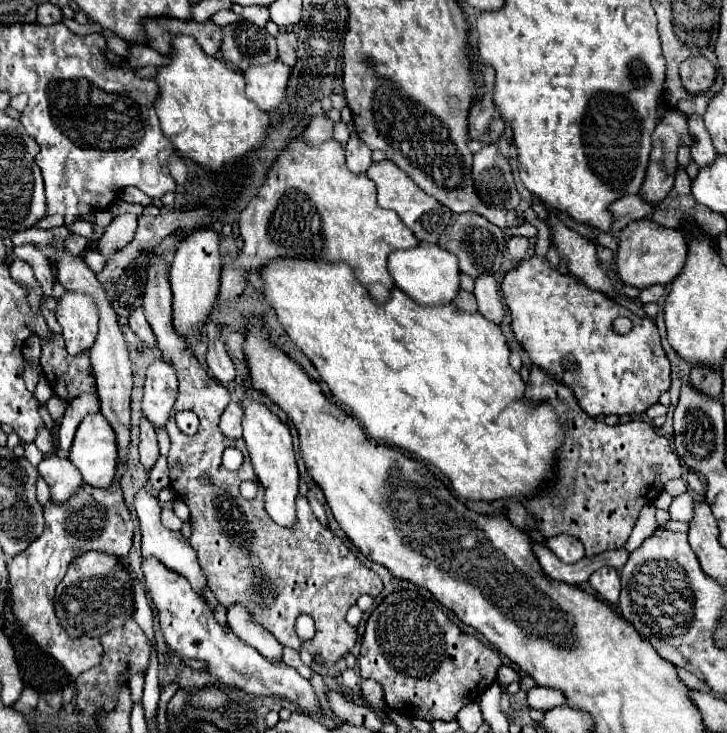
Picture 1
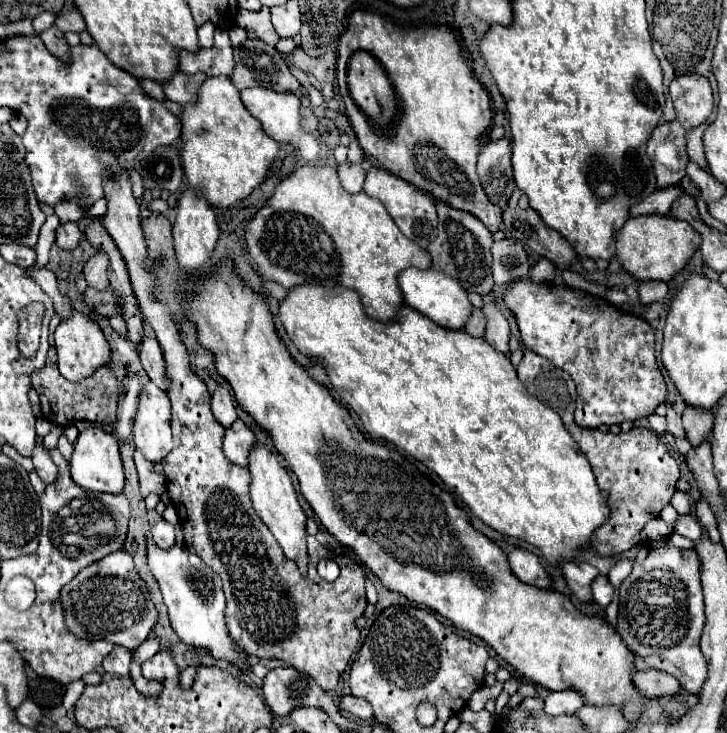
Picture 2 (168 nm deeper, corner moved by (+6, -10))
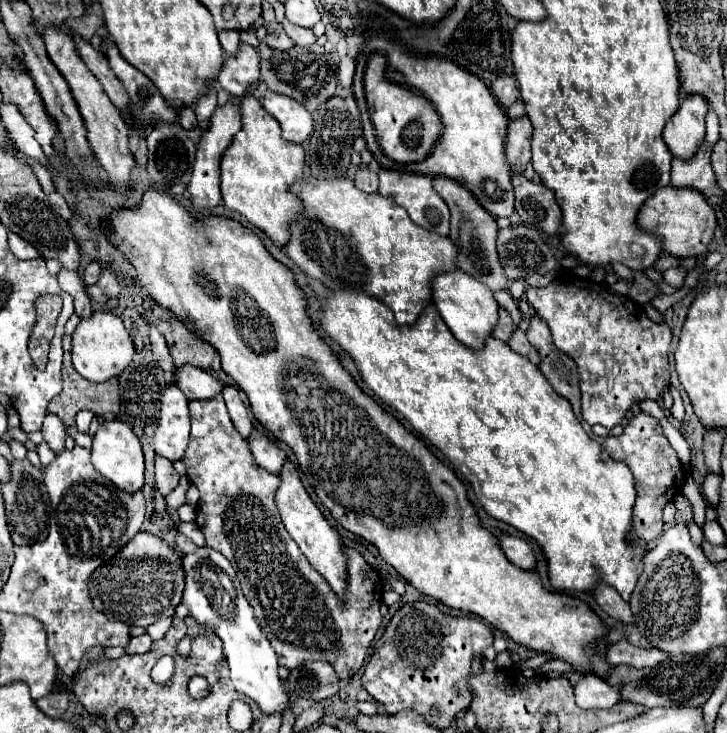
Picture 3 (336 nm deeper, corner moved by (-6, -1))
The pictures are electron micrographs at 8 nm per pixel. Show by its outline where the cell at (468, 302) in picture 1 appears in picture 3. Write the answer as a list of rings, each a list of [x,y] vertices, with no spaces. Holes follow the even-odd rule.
[[[500,306],[500,316],[498,316],[498,324],[496,324],[496,328],[494,328],[492,336],[494,336],[494,338],[498,338],[498,340],[504,340],[504,342],[508,342],[508,338],[510,338],[510,336],[512,336],[512,332],[514,332],[514,328],[516,328],[516,326],[512,324],[512,320],[510,320],[510,314],[508,314],[508,310]]]

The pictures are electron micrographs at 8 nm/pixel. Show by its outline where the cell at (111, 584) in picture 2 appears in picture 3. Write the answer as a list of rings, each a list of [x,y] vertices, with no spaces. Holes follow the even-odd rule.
[[[140,532],[116,556],[104,562],[104,566],[94,570],[88,580],[88,590],[96,610],[108,618],[126,622],[128,626],[148,628],[160,618],[172,618],[176,606],[180,604],[184,590],[180,554],[158,536]]]

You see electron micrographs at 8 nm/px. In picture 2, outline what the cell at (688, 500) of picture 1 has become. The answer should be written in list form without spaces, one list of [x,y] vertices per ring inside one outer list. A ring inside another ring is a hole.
[[[680,515],[678,523],[676,523],[676,533],[680,533],[682,537],[688,537],[692,541],[698,541],[702,537],[702,525],[698,523],[698,519],[694,515]]]

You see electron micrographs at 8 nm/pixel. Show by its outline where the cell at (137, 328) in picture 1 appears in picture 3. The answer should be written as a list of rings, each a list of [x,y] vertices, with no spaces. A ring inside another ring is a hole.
[[[194,366],[176,368],[176,386],[188,396],[188,400],[212,398],[224,388],[206,370],[200,370],[200,368],[194,368]]]

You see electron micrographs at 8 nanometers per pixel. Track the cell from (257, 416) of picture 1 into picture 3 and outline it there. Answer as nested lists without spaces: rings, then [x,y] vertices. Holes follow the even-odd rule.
[[[290,460],[284,462],[282,472],[280,472],[280,486],[278,486],[278,492],[276,492],[276,506],[278,506],[278,512],[282,516],[282,524],[284,524],[286,532],[300,546],[300,550],[304,552],[308,562],[328,580],[328,584],[332,586],[332,590],[336,594],[344,596],[344,590],[346,590],[346,558],[342,554],[340,536],[328,524],[324,514],[312,502],[312,498],[308,496],[306,488],[302,486],[300,474],[298,474],[296,466]]]

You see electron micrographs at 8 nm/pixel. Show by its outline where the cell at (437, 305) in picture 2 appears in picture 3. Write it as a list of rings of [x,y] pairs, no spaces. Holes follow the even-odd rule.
[[[454,270],[454,272],[438,274],[432,280],[432,294],[434,294],[434,304],[442,320],[450,328],[450,332],[466,346],[482,348],[484,340],[490,336],[498,320],[498,302],[494,300],[492,290],[488,290],[482,282],[476,282],[472,276],[464,274],[462,270]]]

